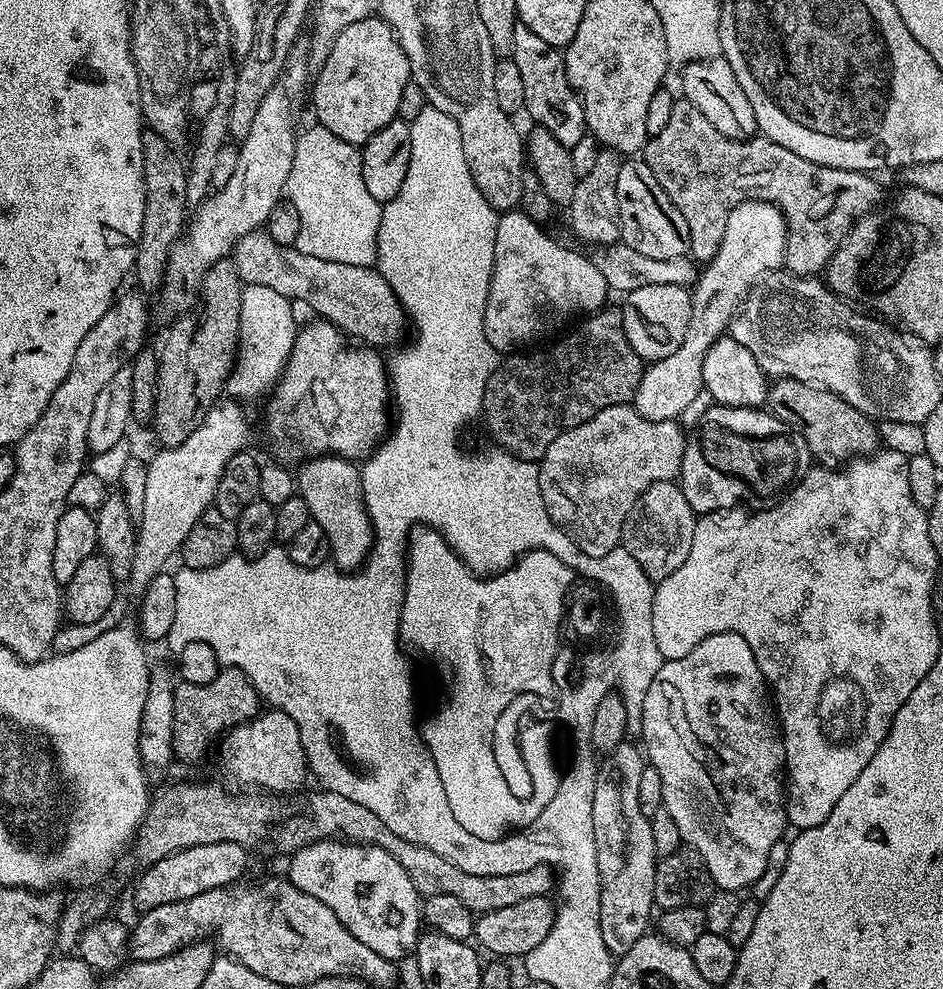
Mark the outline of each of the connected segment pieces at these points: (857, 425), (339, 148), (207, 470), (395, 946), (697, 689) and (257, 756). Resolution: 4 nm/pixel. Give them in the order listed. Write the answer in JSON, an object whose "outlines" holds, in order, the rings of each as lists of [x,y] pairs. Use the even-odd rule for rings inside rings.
{"outlines":[[[[790,377],[773,379],[766,404],[778,419],[806,438],[808,449],[823,467],[837,469],[853,458],[870,456],[881,447],[880,429],[872,417],[817,384],[796,381]]],[[[313,123],[299,133],[294,150],[294,166],[290,166],[290,178],[286,189],[287,203],[298,210],[298,238],[294,245],[302,254],[310,254],[314,258],[326,258],[326,262],[346,262],[347,264],[363,264],[366,257],[375,257],[376,235],[380,229],[382,206],[366,190],[366,182],[362,182],[361,149],[350,142],[342,142],[338,134],[330,134],[321,124]]],[[[228,398],[218,402],[208,411],[206,418],[182,442],[173,448],[161,447],[160,453],[147,463],[146,498],[142,498],[142,510],[138,514],[138,529],[136,531],[136,545],[134,546],[134,566],[130,570],[130,578],[126,581],[126,588],[133,592],[136,598],[143,596],[144,591],[154,582],[159,572],[165,571],[168,559],[183,549],[190,530],[194,530],[194,522],[202,518],[206,509],[213,507],[218,490],[218,478],[222,478],[222,470],[226,470],[226,462],[234,458],[234,454],[245,451],[248,445],[248,420],[244,417],[241,405],[235,399]]],[[[319,840],[308,844],[305,848],[291,853],[288,864],[287,879],[298,886],[300,892],[318,898],[318,902],[326,902],[334,910],[334,914],[358,938],[358,942],[366,942],[374,954],[382,954],[382,958],[400,962],[404,955],[411,953],[420,939],[422,931],[422,897],[416,891],[414,882],[410,882],[410,874],[398,866],[398,858],[386,850],[373,844],[349,844],[347,840]]],[[[719,632],[718,634],[710,634],[710,638],[706,638],[702,642],[698,642],[698,646],[694,646],[694,650],[690,650],[690,654],[686,654],[686,658],[678,658],[677,660],[666,660],[660,665],[658,674],[654,674],[654,682],[650,682],[650,690],[646,690],[646,698],[641,700],[638,705],[640,711],[640,728],[644,731],[644,744],[646,749],[647,763],[654,769],[658,770],[658,778],[662,778],[662,798],[664,799],[663,808],[670,810],[670,818],[674,818],[674,823],[678,825],[681,841],[687,847],[692,848],[698,854],[702,854],[702,862],[706,862],[706,870],[710,870],[710,878],[716,883],[717,889],[721,892],[739,892],[751,889],[754,882],[758,882],[759,875],[762,870],[766,870],[766,858],[770,858],[770,850],[774,846],[774,842],[782,839],[784,834],[784,826],[786,823],[786,769],[784,766],[784,742],[780,725],[778,723],[777,713],[773,708],[774,700],[770,695],[768,681],[765,680],[762,670],[758,666],[758,662],[754,658],[754,650],[750,650],[750,646],[746,642],[746,638],[742,638],[742,634],[734,634],[733,632]]],[[[264,710],[253,720],[229,728],[219,741],[220,764],[228,776],[237,780],[237,785],[247,786],[252,790],[263,790],[268,794],[295,794],[305,787],[304,779],[310,776],[309,762],[302,746],[301,735],[293,718],[279,710]]]]}

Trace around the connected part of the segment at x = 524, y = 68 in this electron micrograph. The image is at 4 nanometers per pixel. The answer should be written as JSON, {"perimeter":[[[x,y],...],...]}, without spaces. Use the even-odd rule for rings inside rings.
{"perimeter":[[[519,22],[514,26],[514,46],[510,63],[516,67],[520,75],[520,84],[524,87],[524,108],[533,116],[539,127],[550,130],[562,146],[571,150],[575,144],[582,142],[582,138],[588,132],[586,118],[582,110],[582,102],[578,94],[570,86],[566,78],[566,66],[561,49],[550,46],[550,42],[538,38],[530,26]]]}

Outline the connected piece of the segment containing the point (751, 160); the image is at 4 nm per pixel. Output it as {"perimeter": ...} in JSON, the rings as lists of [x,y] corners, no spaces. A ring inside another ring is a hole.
{"perimeter":[[[677,98],[674,102],[670,122],[666,122],[662,134],[649,136],[642,159],[646,166],[650,166],[654,178],[658,178],[662,190],[666,190],[670,202],[674,202],[682,218],[686,218],[686,226],[690,229],[688,251],[696,262],[711,262],[716,256],[722,234],[726,234],[726,218],[730,218],[737,206],[747,200],[767,200],[780,209],[788,224],[788,241],[784,247],[787,271],[793,276],[816,276],[821,270],[827,269],[830,258],[840,248],[852,225],[867,212],[881,207],[886,200],[883,190],[876,185],[875,175],[815,164],[794,154],[794,150],[786,150],[786,146],[778,146],[778,142],[769,140],[763,134],[746,140],[726,138],[726,134],[710,126],[702,110],[683,98]]]}

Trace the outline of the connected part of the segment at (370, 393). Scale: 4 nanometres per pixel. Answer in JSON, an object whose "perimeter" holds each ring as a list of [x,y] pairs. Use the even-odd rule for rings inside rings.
{"perimeter":[[[319,318],[313,319],[297,331],[293,352],[290,354],[289,360],[286,362],[285,368],[280,374],[280,379],[270,392],[272,402],[268,410],[268,432],[276,439],[277,446],[280,447],[290,459],[296,460],[295,462],[300,462],[305,458],[311,458],[313,456],[329,455],[343,456],[346,460],[360,462],[372,455],[376,445],[383,441],[390,428],[390,381],[388,378],[388,365],[385,357],[383,355],[380,357],[376,352],[379,351],[377,351],[375,347],[361,346],[359,343],[349,342],[346,339],[345,333],[341,332],[336,325],[329,324],[327,320],[321,320]]]}

